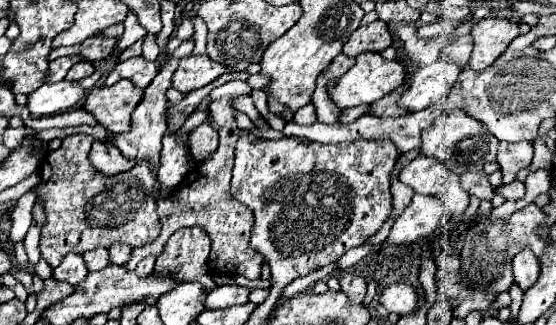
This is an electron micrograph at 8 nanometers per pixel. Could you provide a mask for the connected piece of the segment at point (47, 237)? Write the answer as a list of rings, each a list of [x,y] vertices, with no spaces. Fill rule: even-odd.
[[[72,134],[62,140],[62,146],[52,152],[54,168],[42,160],[40,182],[32,188],[46,210],[46,224],[42,226],[40,252],[42,258],[56,268],[68,252],[84,254],[98,246],[112,246],[116,242],[130,248],[140,248],[160,236],[160,220],[156,214],[158,180],[152,178],[148,164],[140,162],[132,170],[118,176],[102,176],[92,170],[88,150],[94,138],[90,134]]]

